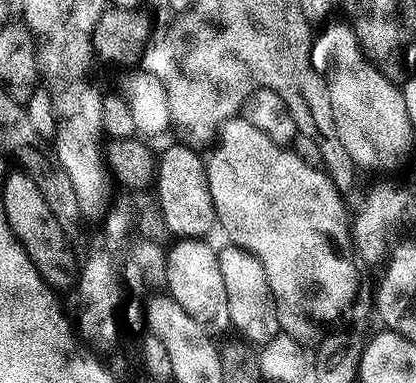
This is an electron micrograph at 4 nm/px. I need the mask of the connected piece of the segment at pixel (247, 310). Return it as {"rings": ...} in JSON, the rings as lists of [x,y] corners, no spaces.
{"rings":[[[227,243],[224,244],[224,248],[220,248],[218,250],[218,254],[217,254],[217,260],[219,261],[219,265],[220,265],[220,269],[222,270],[222,276],[223,276],[223,285],[226,286],[226,292],[227,292],[227,309],[228,309],[228,317],[229,317],[229,321],[230,321],[230,326],[236,331],[238,332],[238,334],[246,341],[248,341],[249,343],[253,344],[254,346],[257,347],[262,347],[266,344],[268,344],[270,341],[272,341],[273,338],[275,338],[275,336],[279,335],[281,330],[280,327],[278,325],[278,311],[275,309],[275,303],[274,303],[274,295],[271,293],[271,289],[270,286],[267,283],[267,277],[266,277],[266,273],[263,272],[263,267],[262,267],[262,263],[258,261],[257,258],[255,258],[252,254],[250,254],[249,251],[245,251],[243,250],[241,247],[237,247],[233,244]]]}

